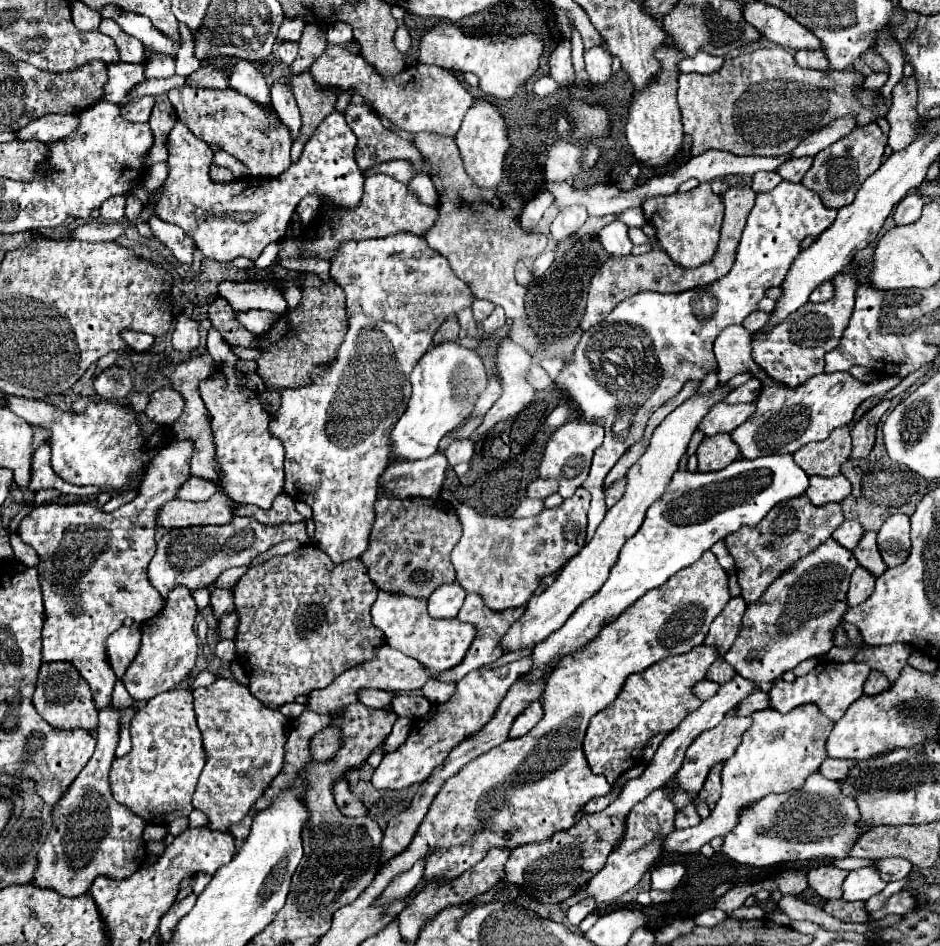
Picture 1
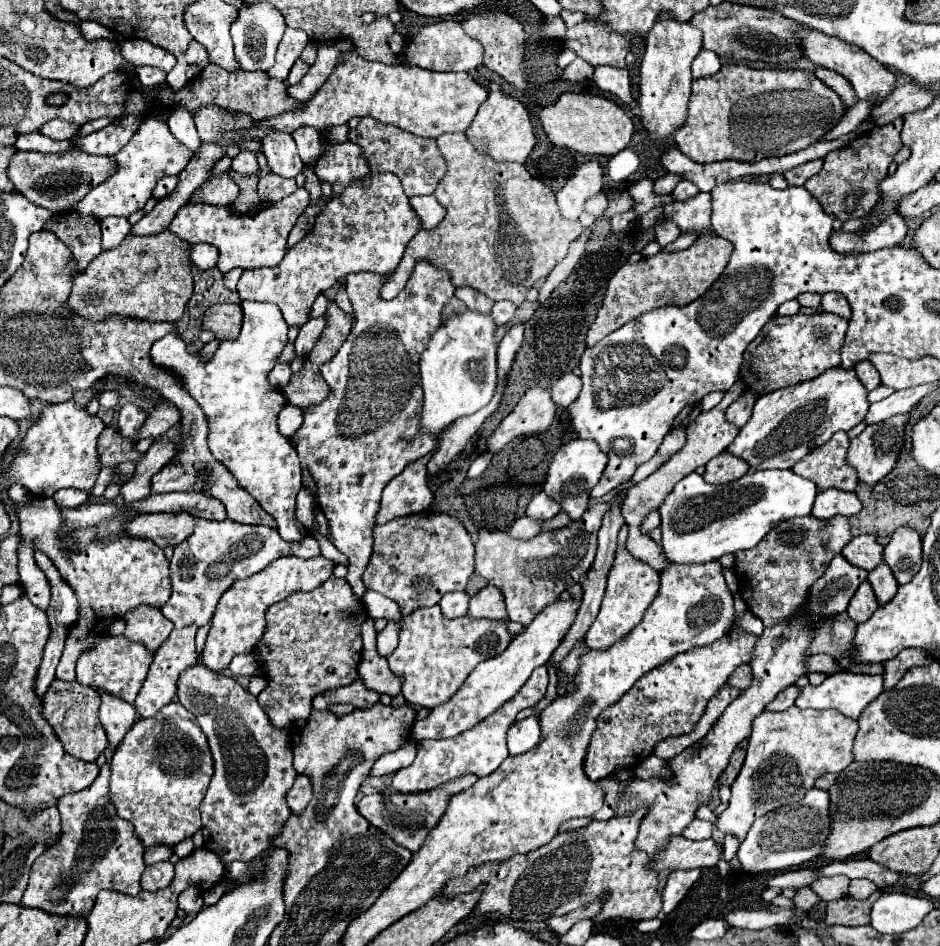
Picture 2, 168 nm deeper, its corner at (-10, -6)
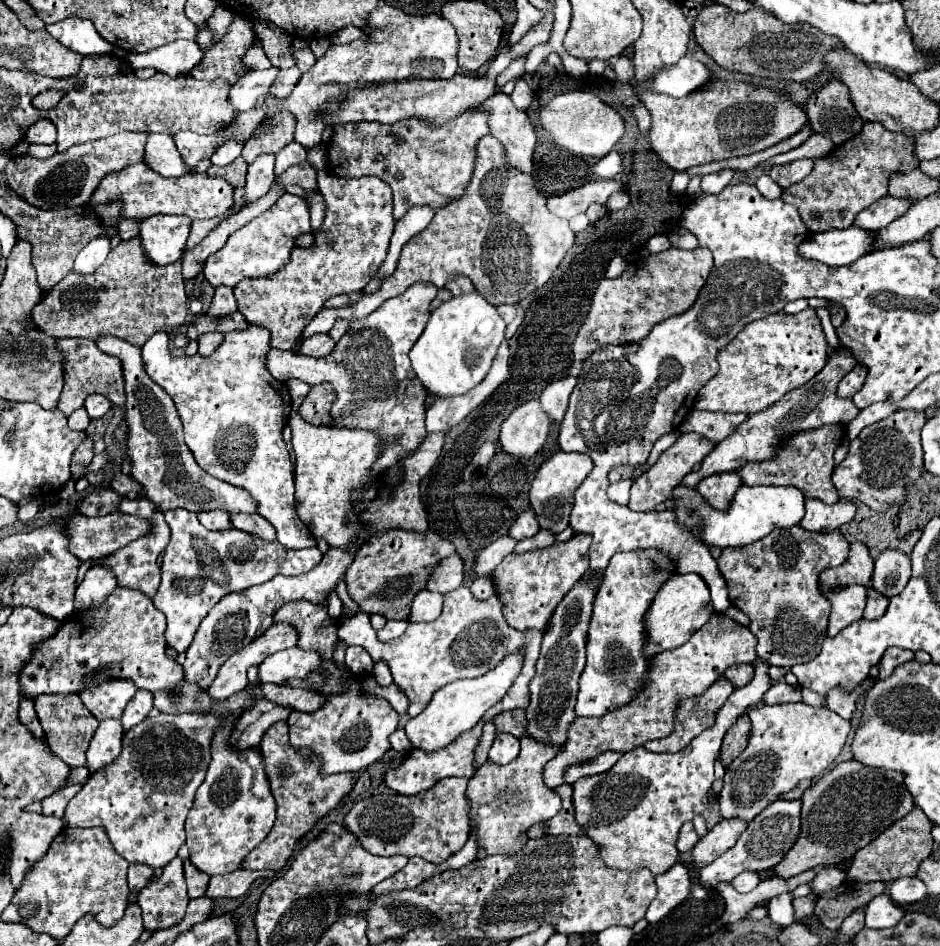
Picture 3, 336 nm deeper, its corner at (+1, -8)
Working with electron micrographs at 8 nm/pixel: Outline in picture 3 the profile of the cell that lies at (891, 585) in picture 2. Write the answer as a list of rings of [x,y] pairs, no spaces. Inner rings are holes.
[[[868,588],[868,602],[864,608],[864,620],[876,620],[882,618],[888,608],[888,600],[882,594],[876,594],[872,588]]]

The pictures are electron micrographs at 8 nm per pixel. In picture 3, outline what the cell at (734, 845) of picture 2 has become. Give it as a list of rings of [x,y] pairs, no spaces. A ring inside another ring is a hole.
[[[744,872],[744,874],[738,874],[736,880],[732,880],[732,886],[740,893],[748,893],[752,888],[756,888],[760,882],[758,874],[756,872]]]

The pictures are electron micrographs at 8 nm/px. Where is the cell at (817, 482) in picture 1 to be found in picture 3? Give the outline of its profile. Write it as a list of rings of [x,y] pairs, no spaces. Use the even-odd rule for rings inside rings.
[[[806,500],[806,516],[800,520],[800,526],[810,532],[832,532],[842,524],[848,524],[856,514],[854,502],[836,502],[832,506],[820,500]]]

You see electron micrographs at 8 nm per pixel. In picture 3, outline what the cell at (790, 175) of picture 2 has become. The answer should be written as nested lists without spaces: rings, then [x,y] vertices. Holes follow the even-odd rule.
[[[802,158],[790,164],[782,164],[782,166],[772,166],[770,170],[770,178],[780,186],[780,188],[788,188],[796,182],[800,182],[802,178],[806,178],[814,168],[814,160],[810,158]]]

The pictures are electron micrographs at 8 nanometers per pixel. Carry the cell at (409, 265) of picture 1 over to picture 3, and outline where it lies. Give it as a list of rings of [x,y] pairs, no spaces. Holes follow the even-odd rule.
[[[418,282],[410,286],[400,298],[388,300],[364,320],[350,322],[348,334],[334,346],[328,358],[310,358],[294,352],[270,350],[266,354],[266,370],[280,382],[290,378],[304,380],[308,384],[330,382],[338,394],[332,406],[332,424],[348,428],[366,428],[378,432],[384,438],[382,456],[376,460],[374,472],[382,472],[416,446],[426,436],[426,410],[424,410],[424,386],[416,378],[408,352],[416,338],[424,332],[430,318],[430,302],[436,298],[438,288],[430,282]],[[408,430],[408,440],[398,440]]]

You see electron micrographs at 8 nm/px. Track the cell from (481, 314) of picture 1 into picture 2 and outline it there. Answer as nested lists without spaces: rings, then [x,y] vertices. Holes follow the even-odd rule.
[[[495,302],[491,310],[491,318],[495,320],[497,326],[503,326],[513,318],[513,312],[515,312],[515,306],[511,302]]]

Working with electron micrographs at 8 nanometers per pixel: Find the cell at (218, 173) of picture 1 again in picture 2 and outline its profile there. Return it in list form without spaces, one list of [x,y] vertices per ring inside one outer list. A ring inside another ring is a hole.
[[[233,170],[229,172],[229,176],[239,186],[239,196],[231,204],[231,208],[241,212],[241,214],[247,214],[247,212],[255,210],[261,202],[259,196],[257,196],[257,176],[243,176],[243,174],[237,174]]]

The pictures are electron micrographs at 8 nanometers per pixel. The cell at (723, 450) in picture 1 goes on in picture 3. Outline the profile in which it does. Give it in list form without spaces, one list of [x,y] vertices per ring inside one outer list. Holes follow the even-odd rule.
[[[734,472],[728,474],[714,474],[712,478],[704,478],[698,486],[698,494],[714,508],[714,510],[728,510],[736,490],[740,488],[740,478]]]

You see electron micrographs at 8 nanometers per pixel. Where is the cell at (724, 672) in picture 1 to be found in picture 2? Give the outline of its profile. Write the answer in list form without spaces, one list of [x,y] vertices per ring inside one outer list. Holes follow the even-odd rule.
[[[743,664],[743,666],[735,668],[735,672],[729,676],[727,684],[737,688],[737,690],[747,690],[751,686],[751,668],[749,668],[749,664]]]

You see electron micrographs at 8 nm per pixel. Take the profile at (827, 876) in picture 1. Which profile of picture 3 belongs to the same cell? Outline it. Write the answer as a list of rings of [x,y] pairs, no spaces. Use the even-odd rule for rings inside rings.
[[[826,866],[812,880],[812,888],[814,888],[814,894],[820,894],[824,890],[832,890],[840,886],[842,882],[846,882],[846,872],[838,866]]]

